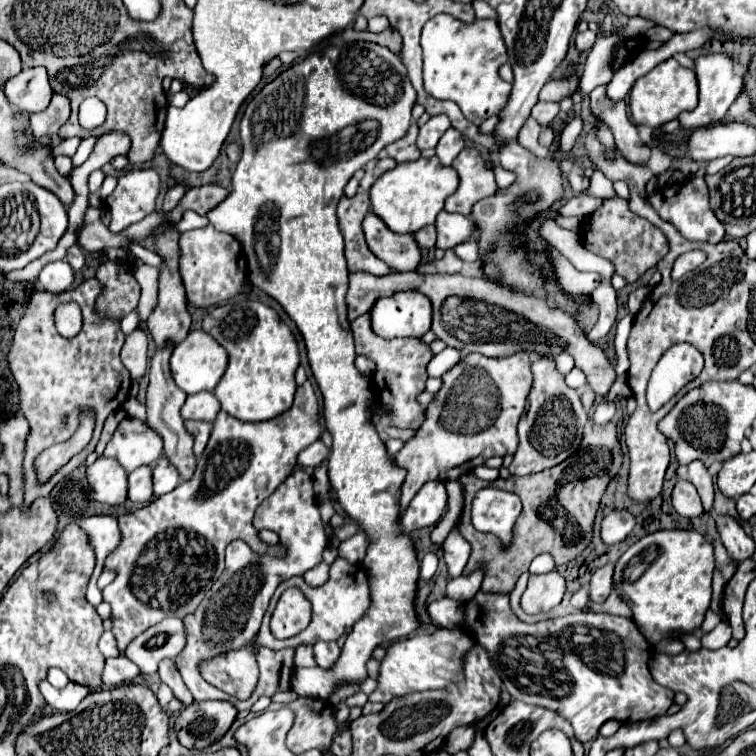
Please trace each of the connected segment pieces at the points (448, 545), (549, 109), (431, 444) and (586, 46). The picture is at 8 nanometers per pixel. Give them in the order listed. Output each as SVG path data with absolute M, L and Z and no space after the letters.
M460 518L456 520L450 536L442 544L442 552L444 552L444 562L448 568L448 574L452 578L458 578L468 562L468 556L470 556L468 540L464 540L464 536L460 534Z
M538 101L531 110L531 116L537 119L541 126L547 126L560 111L559 103Z
M528 352L510 358L488 358L482 354L464 356L442 376L444 386L426 408L426 420L414 438L394 456L394 464L406 470L400 496L400 516L408 502L428 480L456 480L466 468L476 468L492 456L514 454L518 446L516 426L526 408L532 386Z
M586 30L586 32L580 32L574 40L574 46L578 52L588 52L592 46L594 46L594 32L592 30Z

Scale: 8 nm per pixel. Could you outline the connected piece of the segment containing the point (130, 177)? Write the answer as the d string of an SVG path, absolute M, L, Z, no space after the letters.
M132 170L118 178L116 190L106 198L112 222L110 232L122 232L126 226L140 222L156 208L160 192L160 176L156 170Z

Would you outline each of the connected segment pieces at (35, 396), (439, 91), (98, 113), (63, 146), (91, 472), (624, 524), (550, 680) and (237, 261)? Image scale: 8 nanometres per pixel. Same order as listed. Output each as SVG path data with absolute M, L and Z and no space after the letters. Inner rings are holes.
M90 278L82 282L80 286L66 290L64 294L48 294L48 292L36 292L32 300L28 302L26 314L18 324L16 338L12 342L8 364L14 374L14 380L20 386L20 408L30 424L30 434L26 442L26 456L24 456L24 476L26 476L26 504L22 510L26 510L32 500L40 496L48 496L56 482L60 482L64 476L72 474L74 468L78 468L90 452L94 452L96 442L100 438L102 424L106 416L112 410L118 410L124 400L128 398L130 388L130 374L120 362L120 348L124 344L124 334L120 332L120 324L112 320L100 320L94 314L94 300L100 294L100 284L96 278ZM74 300L82 308L82 330L74 338L62 338L54 328L54 308L60 302ZM82 408L94 412L98 418L98 424L94 428L94 438L90 444L76 454L64 468L60 468L50 480L38 482L34 460L40 452L46 448L66 442L72 438L72 434L78 430ZM62 416L68 416L68 426L62 428Z
M438 14L422 28L422 52L424 52L424 88L426 88L426 92L430 92L438 100L456 102L460 106L462 114L476 126L480 126L486 118L500 114L500 108L504 108L508 104L508 94L510 94L512 86L508 82L504 82L498 74L500 66L508 62L508 54L506 54L506 44L500 34L500 28L494 20L478 20L474 24L464 24L448 14Z
M88 98L80 104L80 126L86 130L94 130L104 124L106 106L98 98Z
M68 138L62 140L62 142L58 144L58 146L54 146L54 148L52 148L51 156L53 158L60 155L67 155L72 157L77 151L79 144L80 144L80 138Z
M100 456L88 466L88 482L92 486L92 498L98 502L118 506L128 498L128 474L118 460Z
M612 510L604 520L602 520L602 542L606 546L616 546L626 540L626 536L634 528L634 516L628 512L616 512Z
M480 590L476 596L474 596L474 602L476 602L476 610L468 610L468 604L466 604L466 618L462 622L462 630L464 632L472 632L474 634L474 640L478 646L484 646L484 650L488 652L490 660L492 660L492 666L496 666L496 672L500 674L500 680L506 688L506 692L512 696L512 700L520 700L520 702L526 702L526 704L532 704L532 706L542 706L542 708L550 708L554 712L558 712L560 716L564 716L572 728L576 730L576 740L578 742L590 742L598 736L598 730L600 726L606 722L606 720L618 720L618 722L642 722L642 720L652 720L652 718L658 718L658 716L664 716L666 710L672 706L674 702L674 692L670 688L664 688L660 686L658 682L654 682L652 674L650 674L650 668L648 668L648 662L650 662L650 656L652 656L652 644L646 642L644 634L640 634L638 626L628 620L628 618L622 618L622 616L614 616L614 614L594 614L594 612L574 612L570 616L564 616L564 618L554 618L554 620L542 620L542 622L536 622L536 624L528 624L528 622L522 622L510 608L510 594L486 594L484 590Z
M212 226L190 230L180 236L178 270L184 280L188 300L200 308L220 304L240 294L246 284L246 258L240 242L230 234L216 232Z

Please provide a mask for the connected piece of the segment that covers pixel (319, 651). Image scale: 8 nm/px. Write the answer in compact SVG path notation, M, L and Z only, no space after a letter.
M318 642L314 646L314 660L320 668L330 668L338 656L340 656L340 646L336 642L330 642L330 644Z

